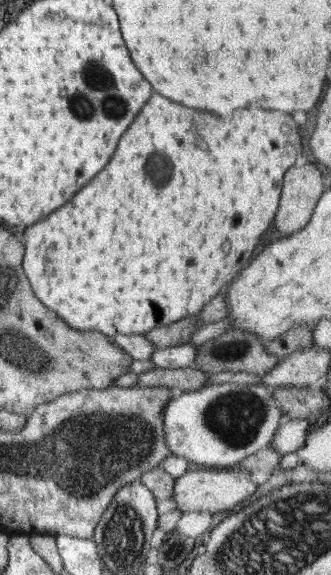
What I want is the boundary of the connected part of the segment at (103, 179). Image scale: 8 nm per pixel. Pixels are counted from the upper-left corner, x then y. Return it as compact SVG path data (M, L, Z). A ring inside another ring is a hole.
M152 94L146 106L140 110L140 114L136 115L136 120L120 138L120 144L112 160L106 164L106 168L96 178L92 178L92 182L88 182L80 192L76 192L70 204L64 204L42 222L36 222L25 228L23 269L36 298L51 309L51 312L56 313L70 328L98 331L109 338L118 334L144 334L156 327L172 324L193 314L198 315L204 306L218 295L218 292L221 293L226 289L232 278L240 272L240 268L244 268L250 262L262 232L266 232L274 222L280 192L283 189L284 174L288 168L294 166L300 152L302 152L300 132L290 114L260 108L242 108L230 120L226 118L220 120L214 118L210 112L192 110L182 104L170 102L160 94Z

